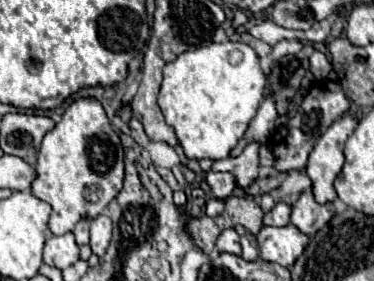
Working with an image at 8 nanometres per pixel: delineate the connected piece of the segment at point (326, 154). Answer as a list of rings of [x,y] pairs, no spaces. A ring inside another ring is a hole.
[[[344,114],[342,118],[332,122],[332,126],[316,140],[314,150],[310,152],[306,174],[314,184],[314,196],[320,204],[336,198],[334,180],[338,178],[344,164],[342,148],[350,132],[354,132],[356,124],[358,124],[356,116]]]

